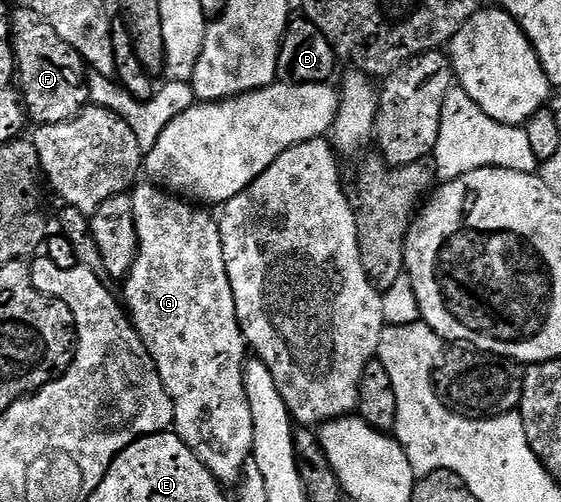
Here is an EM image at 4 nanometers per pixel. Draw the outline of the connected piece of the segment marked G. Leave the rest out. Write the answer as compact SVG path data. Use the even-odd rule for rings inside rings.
M141 182L132 189L133 209L135 210L135 224L137 230L137 257L131 266L129 275L123 281L125 296L123 304L133 322L133 329L143 338L143 346L151 354L155 366L159 370L159 378L163 378L163 386L173 403L173 428L189 449L207 466L207 470L222 485L236 485L240 481L246 464L250 463L253 455L253 439L255 438L255 426L251 418L251 406L247 400L245 389L245 361L247 359L247 345L241 331L241 323L237 321L235 310L235 298L231 290L231 282L227 278L227 266L223 262L223 242L221 241L221 226L216 219L208 216L204 207L196 203L183 200L180 196L172 195L163 188L148 182Z

